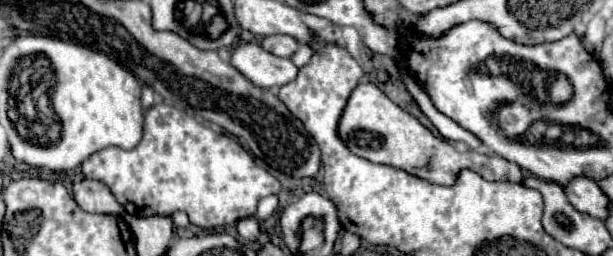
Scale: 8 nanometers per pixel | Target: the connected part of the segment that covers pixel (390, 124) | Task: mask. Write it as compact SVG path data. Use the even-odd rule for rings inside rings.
M360 82L350 98L348 104L340 116L338 122L338 136L346 142L346 146L356 152L358 156L386 164L398 170L404 170L412 176L418 176L430 184L438 186L452 186L458 178L458 172L462 168L470 168L478 174L484 174L486 180L508 180L508 182L522 182L522 170L518 164L512 164L500 156L494 154L476 154L472 150L458 152L450 142L436 138L428 128L424 128L414 116L404 114L402 108L392 104L392 100L376 90L372 82Z

